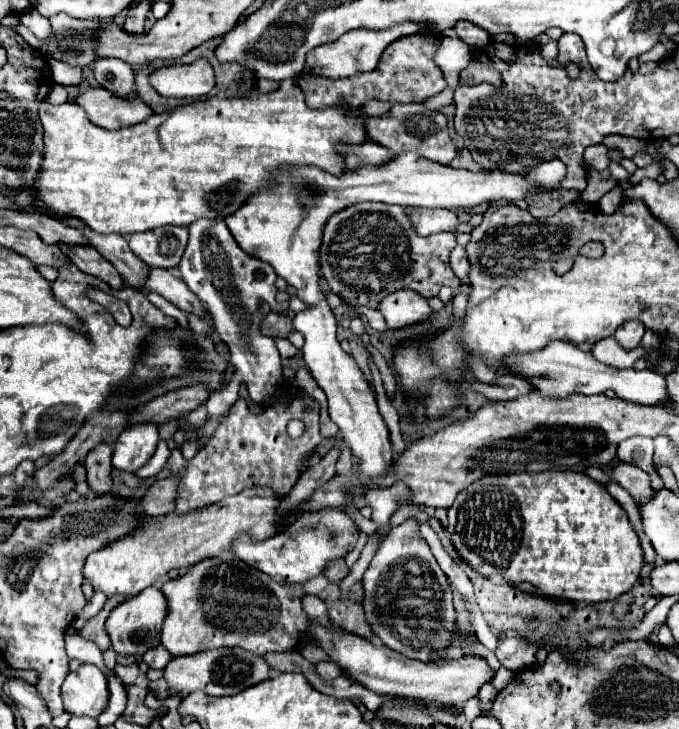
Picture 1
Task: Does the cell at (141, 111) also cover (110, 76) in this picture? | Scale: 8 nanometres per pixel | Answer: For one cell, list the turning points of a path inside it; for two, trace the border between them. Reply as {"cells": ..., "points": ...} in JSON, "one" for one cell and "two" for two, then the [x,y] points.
{"cells":"two","points":[[95,85],[112,90],[112,93],[114,93],[114,95],[119,95],[120,97],[132,96],[134,93],[136,93]]}

